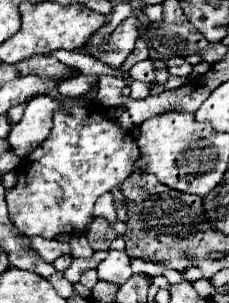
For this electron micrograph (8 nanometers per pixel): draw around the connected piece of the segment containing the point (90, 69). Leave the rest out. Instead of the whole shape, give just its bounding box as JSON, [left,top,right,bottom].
[51,51,117,75]

